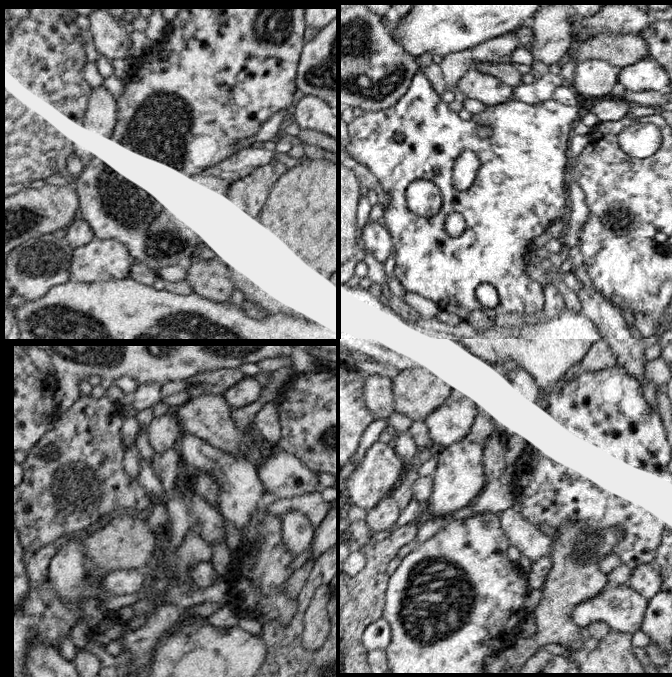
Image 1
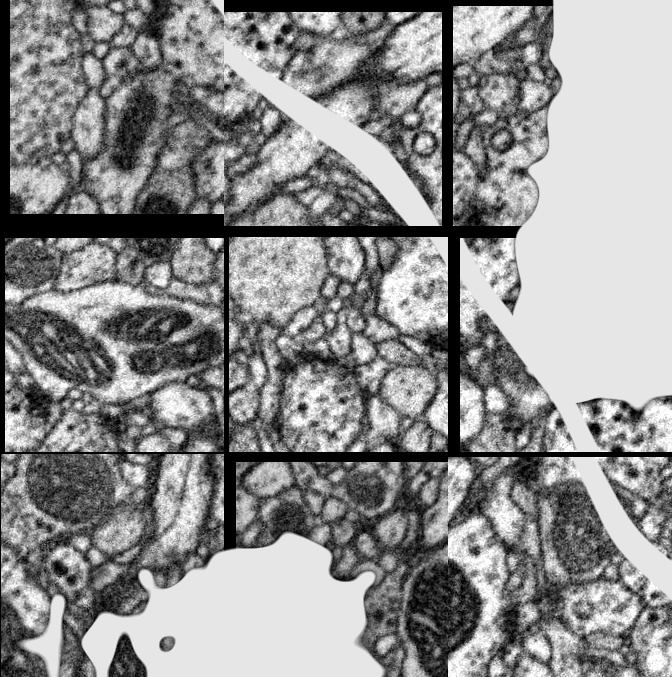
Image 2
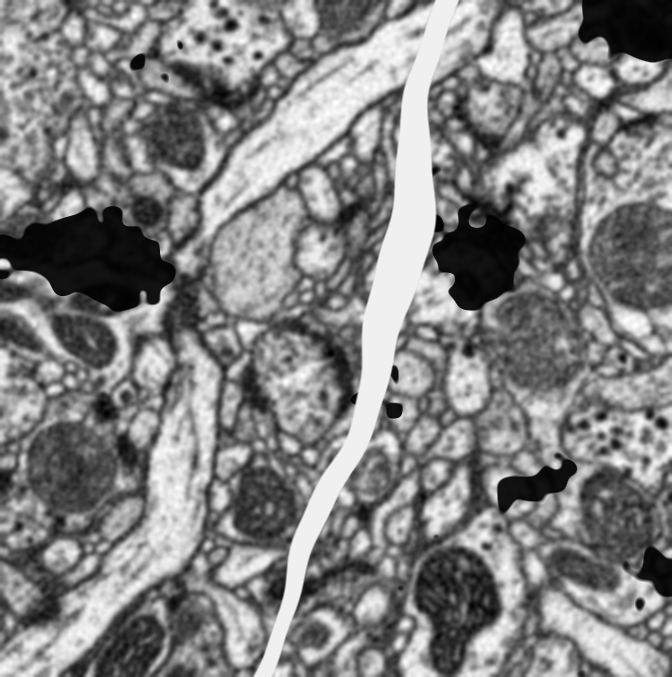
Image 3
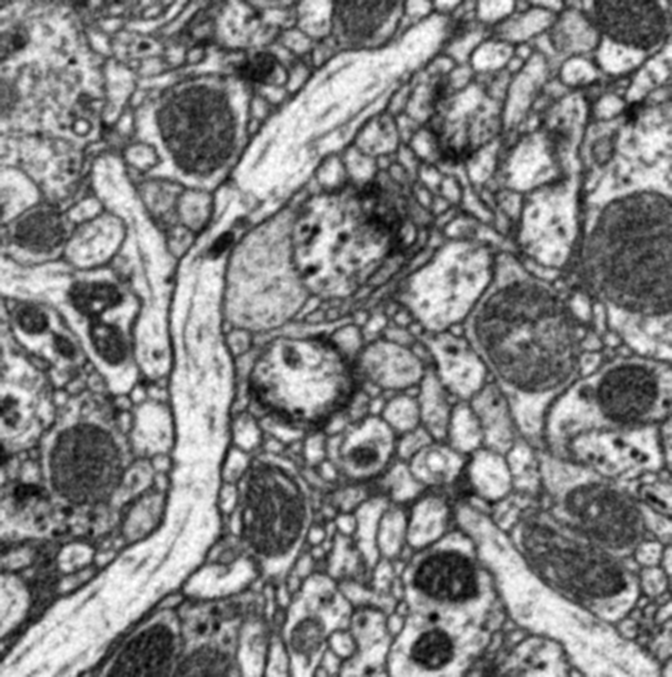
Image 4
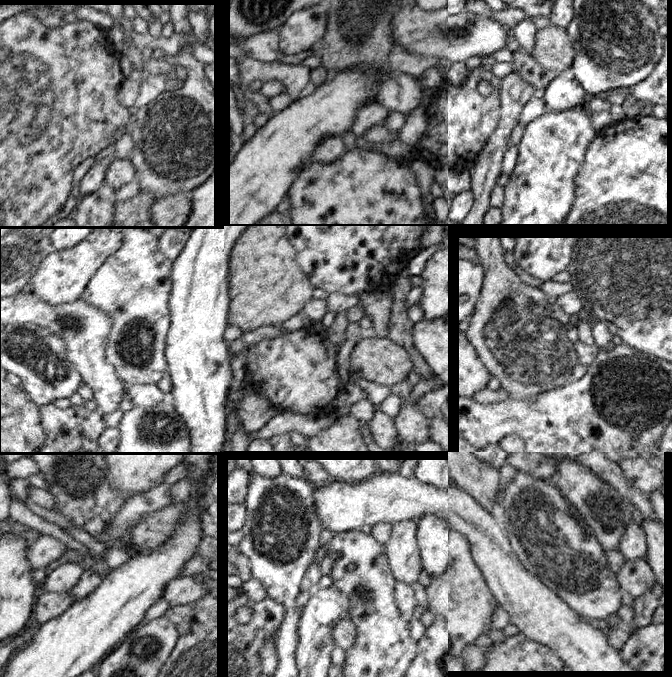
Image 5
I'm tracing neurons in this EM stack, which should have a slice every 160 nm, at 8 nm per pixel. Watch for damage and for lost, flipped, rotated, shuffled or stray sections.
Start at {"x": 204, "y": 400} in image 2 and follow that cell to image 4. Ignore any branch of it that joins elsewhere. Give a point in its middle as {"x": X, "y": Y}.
{"x": 144, "y": 261}

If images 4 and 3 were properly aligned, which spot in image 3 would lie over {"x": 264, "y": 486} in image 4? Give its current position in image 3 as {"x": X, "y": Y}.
{"x": 254, "y": 490}

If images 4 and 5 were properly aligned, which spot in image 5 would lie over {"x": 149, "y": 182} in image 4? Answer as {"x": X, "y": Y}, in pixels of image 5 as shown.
{"x": 132, "y": 196}

